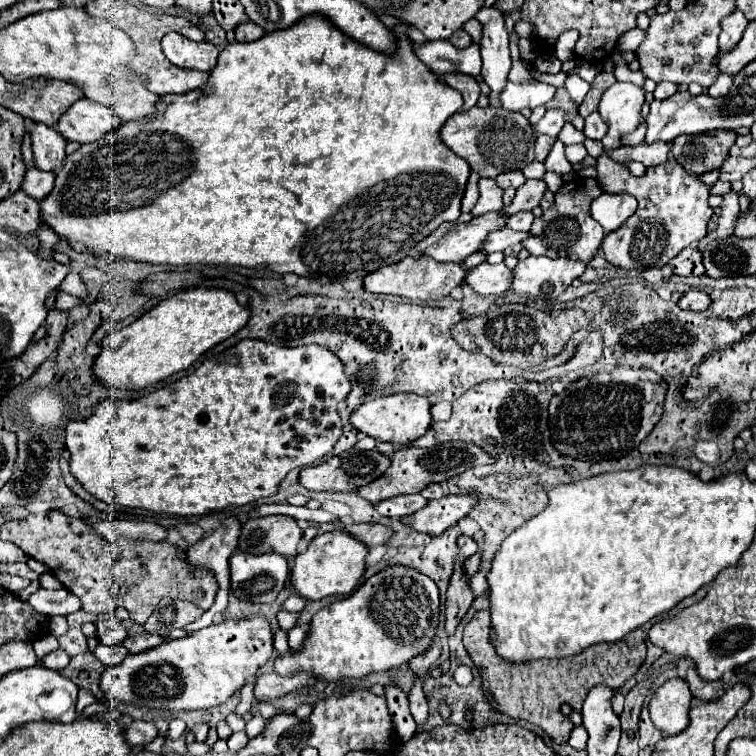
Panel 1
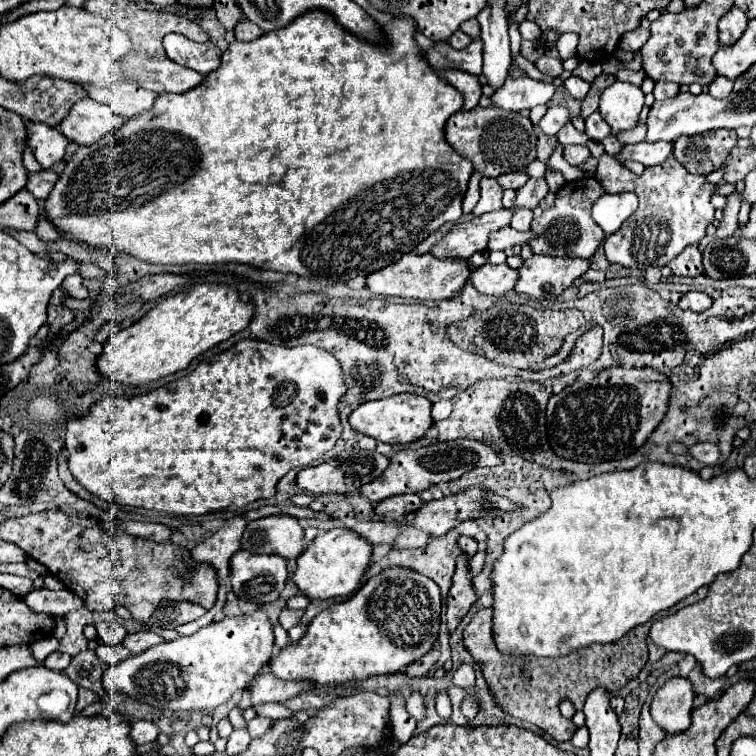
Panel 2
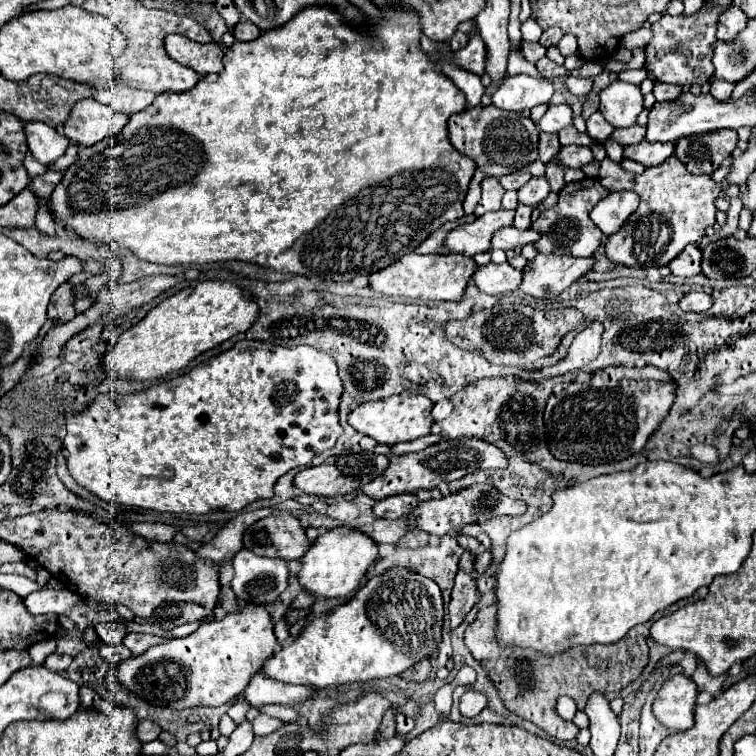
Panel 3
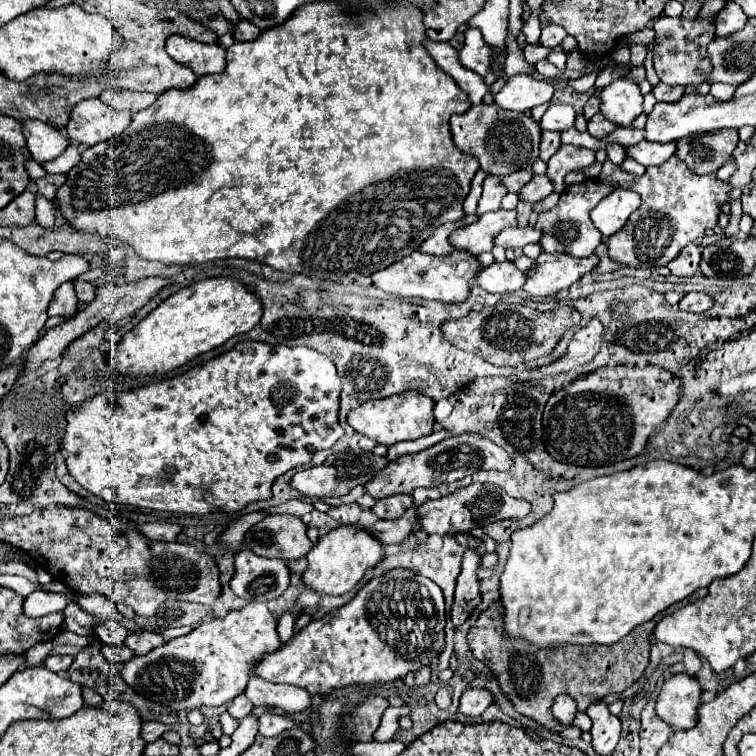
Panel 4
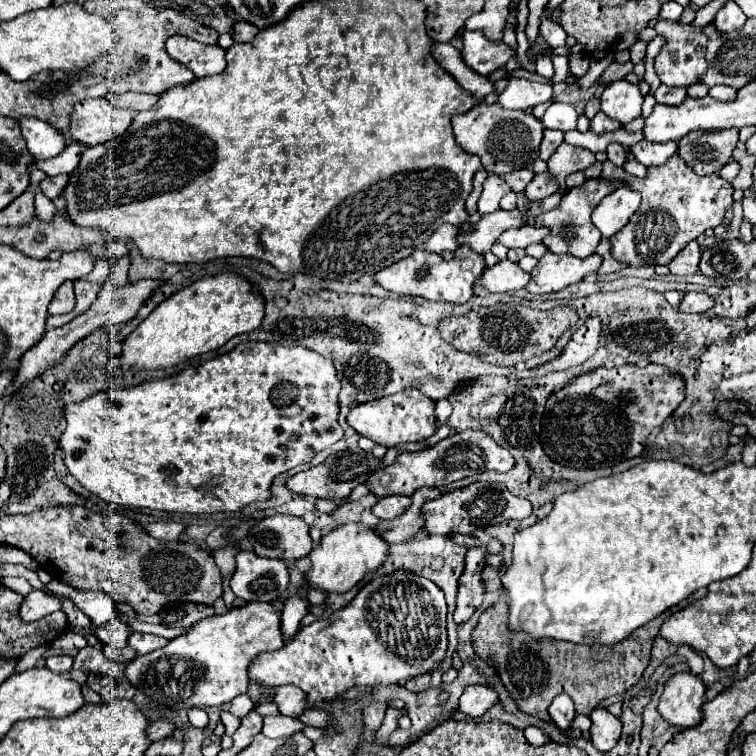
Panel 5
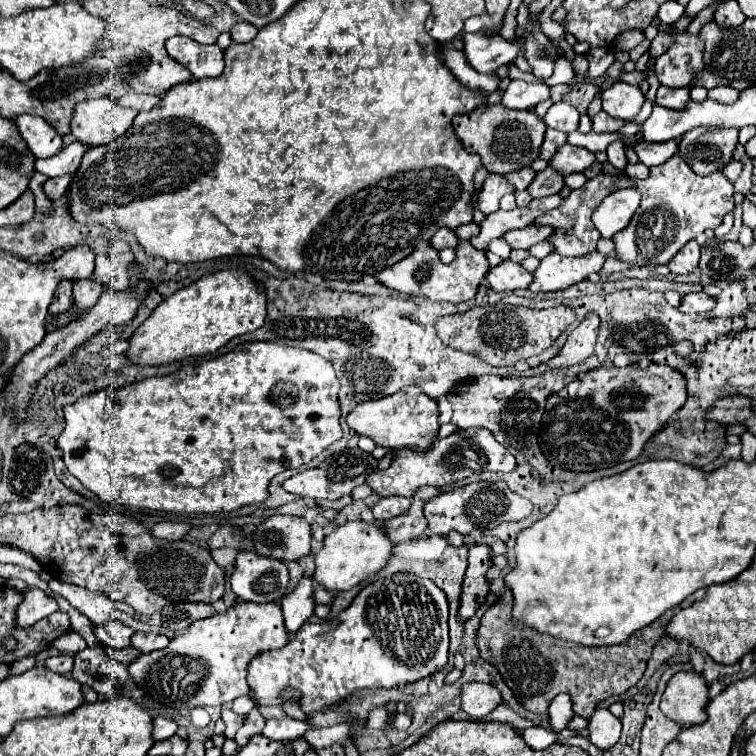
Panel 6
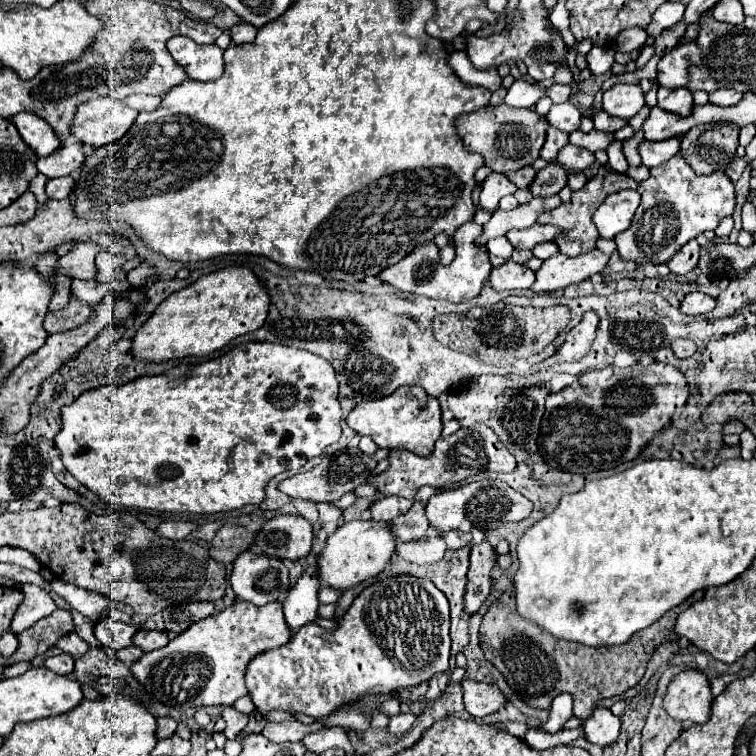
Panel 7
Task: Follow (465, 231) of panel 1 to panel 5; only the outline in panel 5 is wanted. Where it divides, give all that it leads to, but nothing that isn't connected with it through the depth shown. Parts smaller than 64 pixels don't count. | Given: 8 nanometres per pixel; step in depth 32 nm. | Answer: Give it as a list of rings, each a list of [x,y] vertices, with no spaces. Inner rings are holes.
[[[496,210],[492,214],[484,214],[480,222],[476,222],[470,232],[458,232],[456,242],[458,246],[470,246],[474,252],[484,254],[490,252],[492,244],[496,238],[506,230],[506,228],[520,228],[522,226],[522,216],[518,210]]]

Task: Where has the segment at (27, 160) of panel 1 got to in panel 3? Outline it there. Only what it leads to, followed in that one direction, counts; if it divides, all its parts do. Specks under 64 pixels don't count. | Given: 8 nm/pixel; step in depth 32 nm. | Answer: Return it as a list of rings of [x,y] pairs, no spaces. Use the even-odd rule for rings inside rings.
[[[30,152],[27,153],[24,159],[24,167],[28,171],[29,176],[32,178],[41,174],[40,171],[46,171],[47,168],[35,160]]]

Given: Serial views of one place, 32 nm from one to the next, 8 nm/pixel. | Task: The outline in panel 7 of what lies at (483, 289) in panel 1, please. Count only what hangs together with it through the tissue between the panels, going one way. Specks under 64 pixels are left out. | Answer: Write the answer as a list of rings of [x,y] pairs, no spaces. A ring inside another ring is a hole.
[[[508,260],[490,272],[488,282],[494,290],[530,288],[534,284],[534,272],[528,270],[524,264],[516,264],[516,262]]]

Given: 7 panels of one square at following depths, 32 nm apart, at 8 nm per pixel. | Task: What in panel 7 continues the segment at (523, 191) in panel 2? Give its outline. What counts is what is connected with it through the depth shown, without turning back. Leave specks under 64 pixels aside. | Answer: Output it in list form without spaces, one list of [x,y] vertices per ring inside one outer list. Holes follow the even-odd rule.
[[[550,162],[544,170],[536,174],[534,182],[530,184],[530,192],[534,196],[558,194],[566,186],[566,178],[568,178],[568,172],[562,166],[556,166],[554,162]]]

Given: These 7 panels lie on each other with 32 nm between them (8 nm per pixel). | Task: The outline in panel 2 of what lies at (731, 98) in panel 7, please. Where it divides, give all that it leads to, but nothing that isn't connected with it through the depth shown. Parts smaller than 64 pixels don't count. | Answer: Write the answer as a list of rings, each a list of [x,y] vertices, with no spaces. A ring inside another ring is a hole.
[[[718,76],[712,84],[710,84],[710,96],[714,98],[728,98],[732,92],[732,80],[726,76]]]

